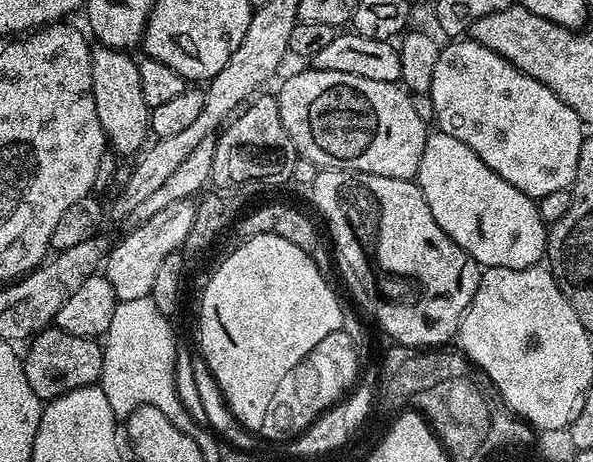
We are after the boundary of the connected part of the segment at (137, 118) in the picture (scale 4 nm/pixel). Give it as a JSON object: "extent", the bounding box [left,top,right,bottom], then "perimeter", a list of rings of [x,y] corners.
{"extent":[90,45,152,154],"perimeter":[[[98,45],[90,51],[90,70],[96,115],[100,119],[100,127],[106,133],[109,148],[118,153],[137,154],[147,144],[146,136],[149,138],[152,130],[150,109],[144,103],[144,91],[140,91],[138,61],[130,56],[129,52],[121,49]]]}

